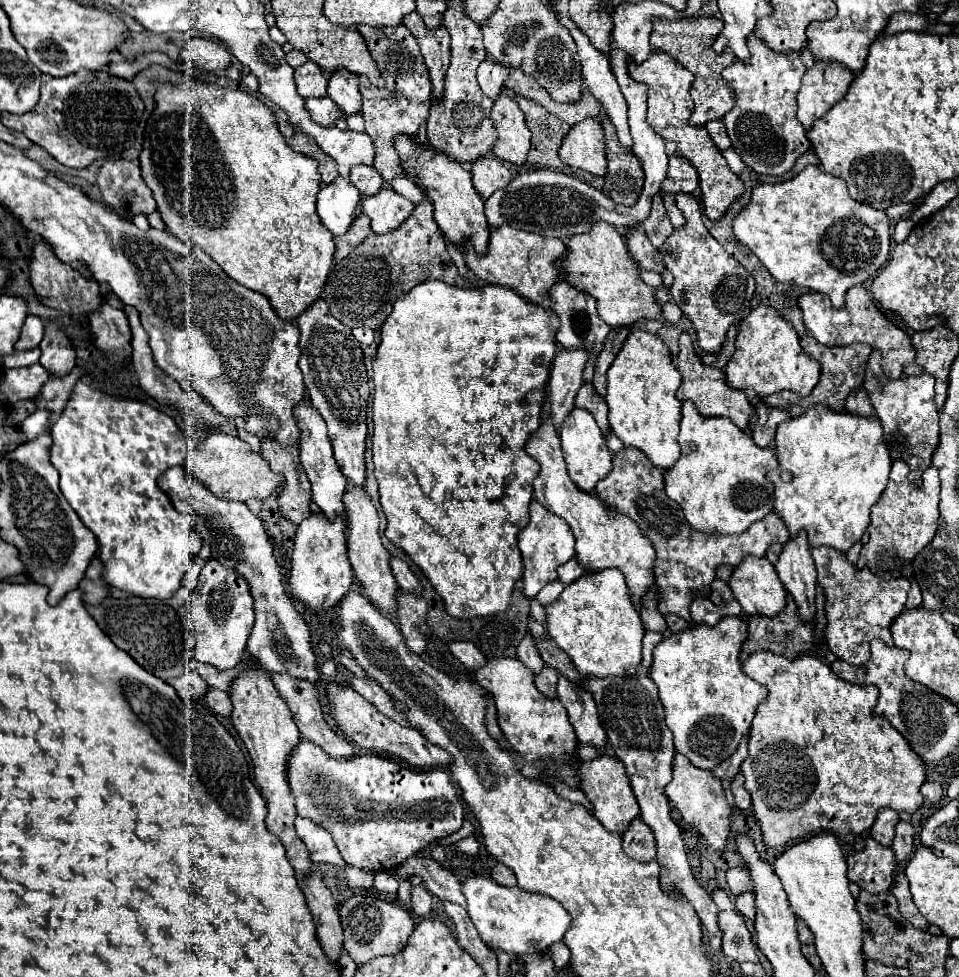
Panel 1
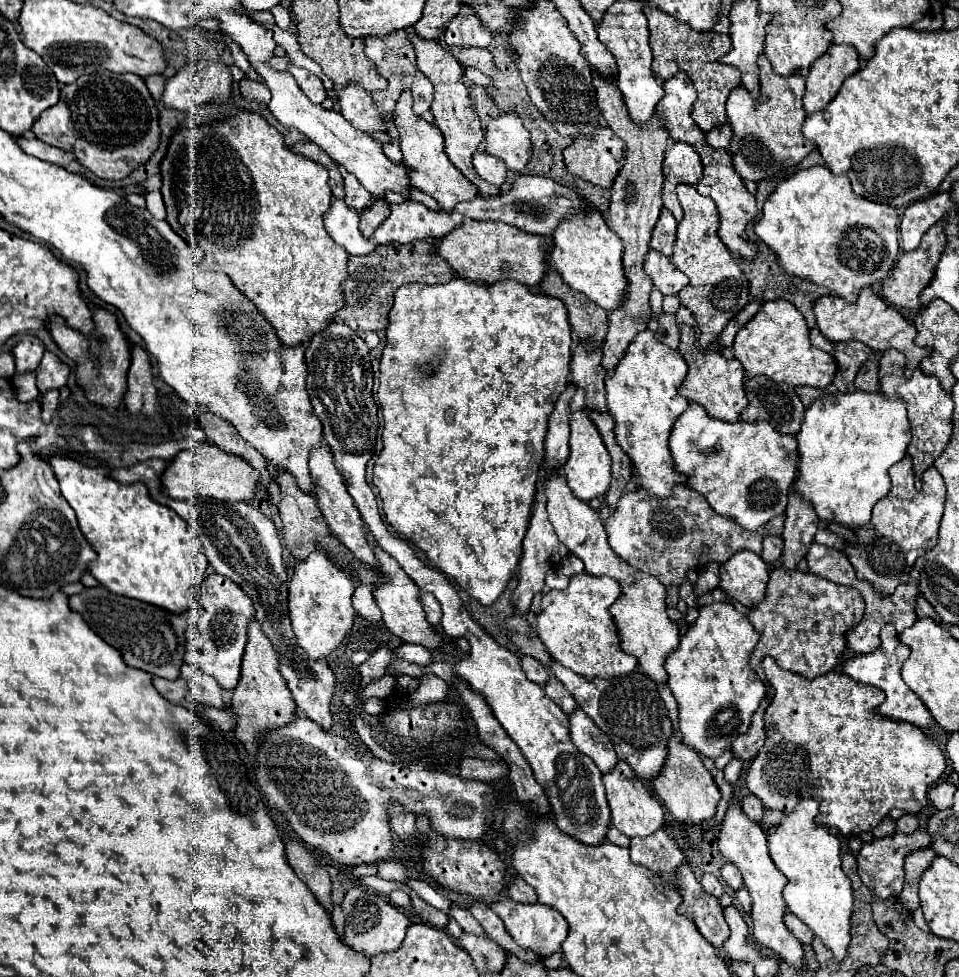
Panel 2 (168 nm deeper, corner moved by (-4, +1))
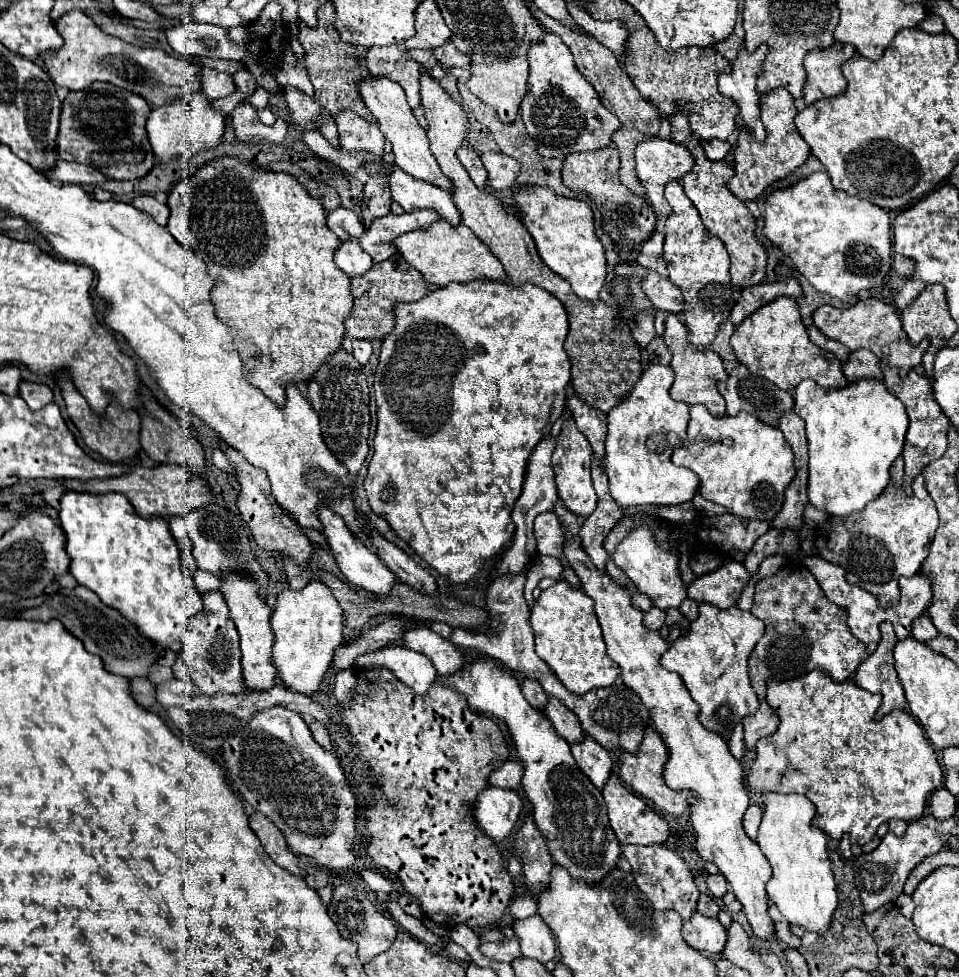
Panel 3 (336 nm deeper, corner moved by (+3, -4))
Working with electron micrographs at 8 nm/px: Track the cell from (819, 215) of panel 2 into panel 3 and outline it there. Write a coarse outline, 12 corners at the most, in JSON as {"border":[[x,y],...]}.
{"border":[[811,173],[765,201],[765,237],[851,303],[891,271],[885,209]]}

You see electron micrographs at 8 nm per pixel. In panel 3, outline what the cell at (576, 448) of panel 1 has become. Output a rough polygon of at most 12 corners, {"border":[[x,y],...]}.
{"border":[[573,417],[551,457],[557,491],[575,515],[595,511],[589,441]]}

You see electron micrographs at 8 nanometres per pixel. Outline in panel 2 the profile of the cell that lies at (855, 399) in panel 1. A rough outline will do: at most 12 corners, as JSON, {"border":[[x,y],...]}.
{"border":[[874,352],[854,380],[858,390],[880,390],[880,356]]}

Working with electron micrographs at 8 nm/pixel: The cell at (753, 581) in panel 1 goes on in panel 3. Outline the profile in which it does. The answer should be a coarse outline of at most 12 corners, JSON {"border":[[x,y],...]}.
{"border":[[741,561],[697,577],[687,595],[721,609],[737,605],[751,575]]}

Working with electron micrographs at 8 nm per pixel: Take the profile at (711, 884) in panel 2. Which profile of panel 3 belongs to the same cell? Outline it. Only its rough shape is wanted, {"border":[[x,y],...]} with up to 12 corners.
{"border":[[701,895],[697,911],[717,917],[721,905],[711,895]]}

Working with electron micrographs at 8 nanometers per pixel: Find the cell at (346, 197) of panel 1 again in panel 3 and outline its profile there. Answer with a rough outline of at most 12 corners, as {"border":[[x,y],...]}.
{"border":[[359,239],[341,241],[335,263],[349,277],[373,265]]}

